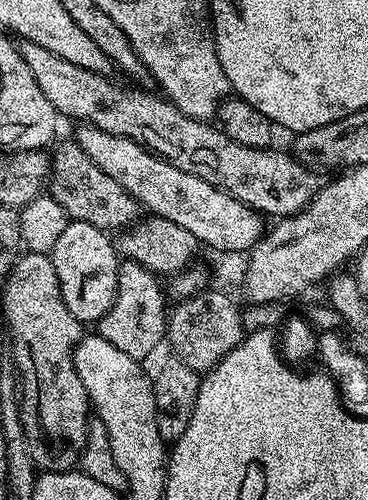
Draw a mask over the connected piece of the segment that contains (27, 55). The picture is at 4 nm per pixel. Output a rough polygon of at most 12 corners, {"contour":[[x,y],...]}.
{"contour":[[39,44],[18,49],[57,115],[134,140],[261,215],[298,214],[313,167],[246,148],[167,97]]}

